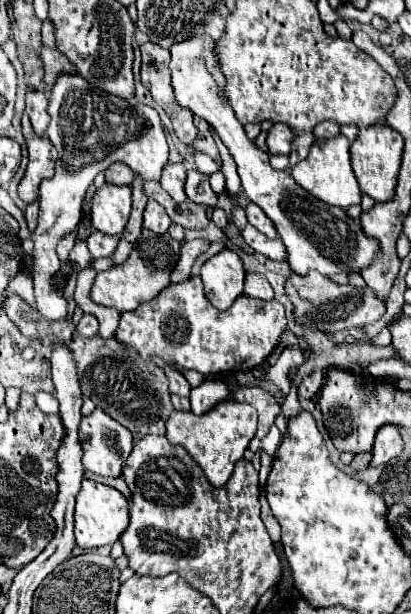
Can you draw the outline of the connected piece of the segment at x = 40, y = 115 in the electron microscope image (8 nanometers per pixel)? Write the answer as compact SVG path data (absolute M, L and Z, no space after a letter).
M27 92L27 108L25 112L31 118L33 130L37 136L45 136L49 118L47 118L47 96L43 92Z

